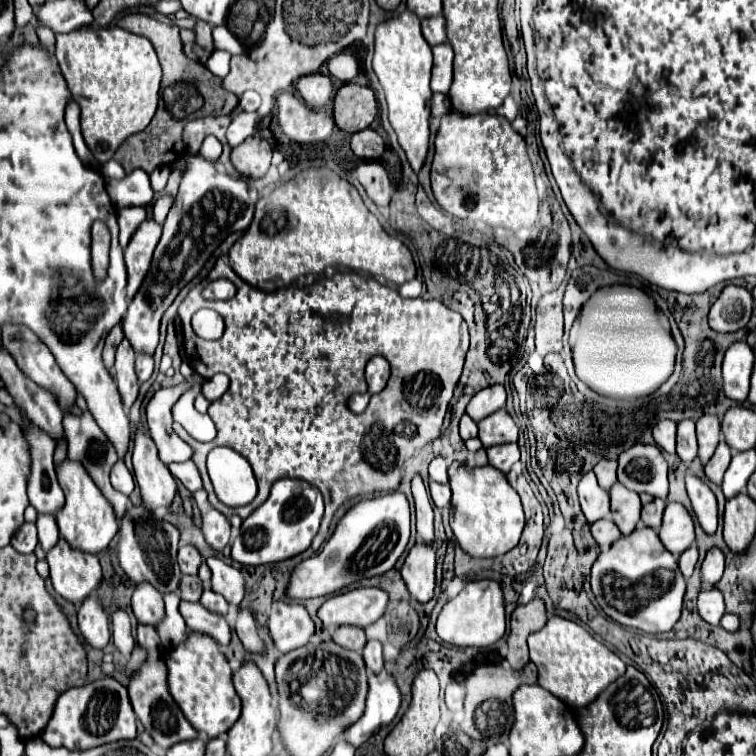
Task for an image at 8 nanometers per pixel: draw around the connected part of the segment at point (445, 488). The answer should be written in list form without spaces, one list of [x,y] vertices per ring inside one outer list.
[[[430,480],[430,482],[428,482],[428,490],[430,490],[430,496],[432,496],[432,500],[434,500],[434,504],[436,504],[438,508],[450,504],[452,492],[450,492],[450,486],[448,486],[448,484],[438,484],[438,482]]]

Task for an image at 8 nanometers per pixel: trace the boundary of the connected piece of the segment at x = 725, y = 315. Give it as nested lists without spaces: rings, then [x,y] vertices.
[[[724,286],[718,300],[712,304],[708,322],[718,332],[734,332],[744,328],[752,316],[752,294],[744,286]]]

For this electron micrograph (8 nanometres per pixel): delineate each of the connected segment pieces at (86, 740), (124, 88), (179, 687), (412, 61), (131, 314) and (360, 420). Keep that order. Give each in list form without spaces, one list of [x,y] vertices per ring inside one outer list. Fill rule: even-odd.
[[[100,676],[94,682],[88,682],[80,688],[70,688],[58,696],[52,718],[48,720],[48,726],[42,732],[42,740],[50,746],[64,746],[68,750],[84,750],[92,746],[100,746],[104,742],[124,740],[124,738],[136,738],[136,714],[132,710],[132,704],[128,700],[126,688],[114,678],[114,676]]]
[[[82,26],[68,34],[56,34],[56,58],[62,68],[62,74],[68,82],[68,88],[74,94],[74,102],[82,108],[82,136],[94,158],[104,164],[108,162],[116,148],[132,134],[142,132],[158,106],[160,98],[160,78],[162,70],[154,52],[154,46],[144,36],[126,32],[120,26],[98,28],[98,26]]]
[[[188,632],[188,640],[166,652],[168,686],[176,704],[184,712],[192,728],[208,738],[218,738],[228,732],[240,716],[240,698],[232,688],[232,670],[226,656],[210,636]]]
[[[406,10],[400,16],[382,22],[376,28],[376,52],[372,66],[384,88],[390,112],[390,124],[398,136],[398,142],[406,152],[412,170],[420,172],[430,142],[428,120],[430,120],[430,100],[432,100],[432,90],[430,90],[432,48],[424,40],[420,32],[420,18],[414,12]]]
[[[186,152],[184,158],[186,166],[182,184],[176,202],[166,218],[166,226],[156,246],[152,266],[142,282],[142,288],[130,300],[122,322],[124,336],[130,340],[136,354],[154,354],[159,343],[162,314],[174,302],[182,286],[186,286],[202,270],[214,248],[218,248],[228,234],[246,230],[254,214],[254,202],[248,194],[246,180],[220,172],[214,162],[202,158],[200,154]]]
[[[218,260],[206,280],[196,284],[188,296],[182,300],[178,308],[178,316],[182,318],[184,332],[184,350],[190,366],[202,376],[212,378],[218,372],[224,372],[230,378],[228,390],[210,404],[208,416],[216,424],[216,438],[208,444],[194,440],[180,424],[174,424],[174,432],[194,448],[194,464],[200,470],[204,490],[208,492],[208,502],[220,510],[224,516],[238,514],[246,518],[252,514],[268,496],[270,486],[278,478],[300,478],[316,486],[326,504],[326,512],[320,524],[320,530],[312,542],[312,548],[318,550],[322,542],[328,538],[328,526],[334,512],[354,496],[368,496],[378,492],[394,492],[400,484],[400,468],[404,460],[408,460],[418,448],[440,436],[440,426],[452,398],[452,392],[458,384],[464,366],[464,352],[460,350],[462,338],[462,316],[438,300],[422,300],[422,298],[402,298],[398,290],[376,282],[372,276],[364,276],[358,272],[336,272],[330,278],[320,278],[310,286],[288,286],[274,292],[264,292],[248,286],[224,260]],[[214,278],[228,278],[236,286],[236,296],[226,302],[208,302],[202,298],[202,288]],[[200,308],[216,310],[224,322],[226,332],[216,342],[220,350],[204,360],[198,354],[198,342],[202,342],[192,326],[190,318]],[[374,354],[386,354],[386,360],[392,366],[390,380],[386,388],[378,394],[372,394],[368,408],[362,414],[350,412],[346,400],[354,392],[366,392],[364,366]],[[280,386],[288,388],[286,396],[280,396]],[[216,446],[228,446],[244,456],[256,476],[258,496],[246,506],[230,508],[216,500],[214,490],[210,488],[208,472],[206,472],[206,454]]]

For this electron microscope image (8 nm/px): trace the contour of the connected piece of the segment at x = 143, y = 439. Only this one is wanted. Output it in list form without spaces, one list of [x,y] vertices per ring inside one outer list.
[[[138,432],[134,438],[132,464],[142,494],[142,506],[156,514],[168,512],[176,496],[176,480],[168,466],[158,458],[154,442],[144,432]]]

